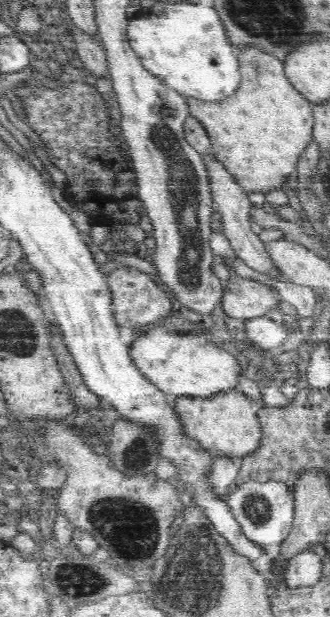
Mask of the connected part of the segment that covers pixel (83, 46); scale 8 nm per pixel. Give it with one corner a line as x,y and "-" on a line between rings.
74,22
69,25
69,31
71,31
76,43
74,53
78,53
83,67
96,78
106,74
110,75
104,48
100,46
98,40
92,38
90,34
86,36
86,32
76,27

